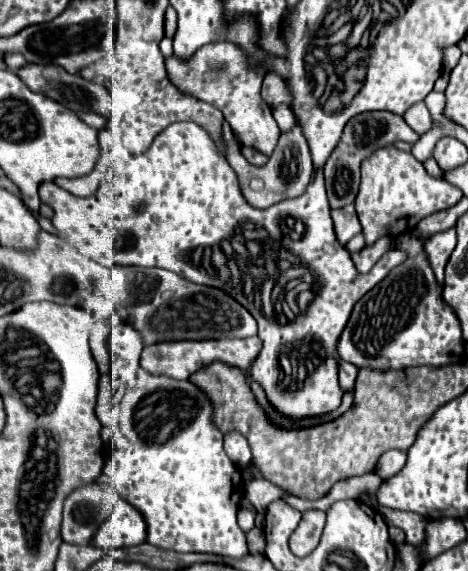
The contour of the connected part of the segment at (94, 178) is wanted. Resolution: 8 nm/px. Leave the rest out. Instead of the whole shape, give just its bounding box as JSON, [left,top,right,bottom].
[54,160,108,196]

